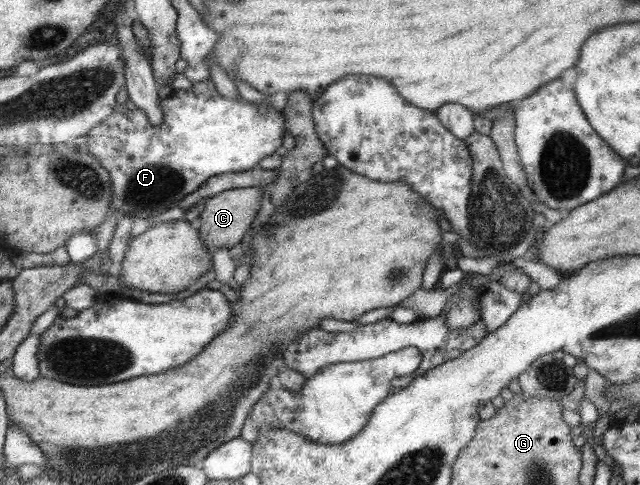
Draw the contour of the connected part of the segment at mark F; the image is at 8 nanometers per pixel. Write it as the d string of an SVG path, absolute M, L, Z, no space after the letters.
M208 78L204 81L192 83L190 91L184 89L173 90L169 96L163 100L160 100L161 108L164 109L164 122L156 127L147 126L147 121L144 119L143 110L139 110L139 108L131 110L126 109L123 111L123 113L114 111L113 114L111 114L111 116L105 120L105 122L100 123L99 127L92 129L87 137L88 141L86 144L86 151L99 160L100 163L108 169L109 173L111 173L111 176L113 177L112 209L117 209L117 213L121 213L121 216L129 215L129 217L133 218L142 217L143 219L150 218L151 220L154 220L156 217L159 217L161 213L165 213L165 211L177 206L179 201L183 200L183 197L186 197L189 195L189 193L193 193L193 191L203 185L203 183L205 183L209 177L213 177L213 175L221 175L221 173L237 173L239 171L252 169L254 166L259 164L261 159L268 158L269 155L276 153L281 149L281 138L283 136L283 129L286 127L286 120L284 113L282 111L278 111L279 103L271 105L270 100L273 101L273 97L271 95L265 95L263 101L257 104L249 103L242 99L239 95L237 95L234 99L224 98L219 95L217 91L215 91L213 82Z

